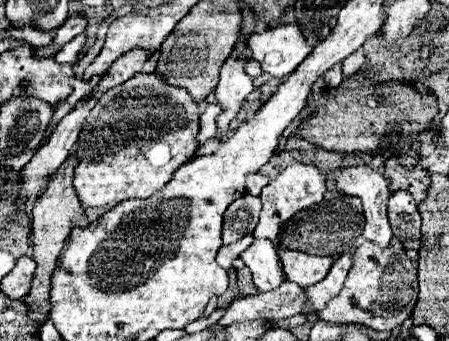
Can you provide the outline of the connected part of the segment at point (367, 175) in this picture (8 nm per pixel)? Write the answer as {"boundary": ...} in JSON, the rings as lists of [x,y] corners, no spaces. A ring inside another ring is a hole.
{"boundary":[[[372,157],[370,163],[364,165],[354,165],[354,167],[342,167],[340,171],[334,173],[336,175],[336,183],[338,189],[346,195],[354,195],[362,199],[364,205],[364,215],[366,215],[366,225],[364,225],[364,237],[372,243],[376,243],[378,247],[388,247],[390,239],[392,239],[392,229],[386,217],[386,205],[388,205],[388,185],[384,179],[384,157]]]}

